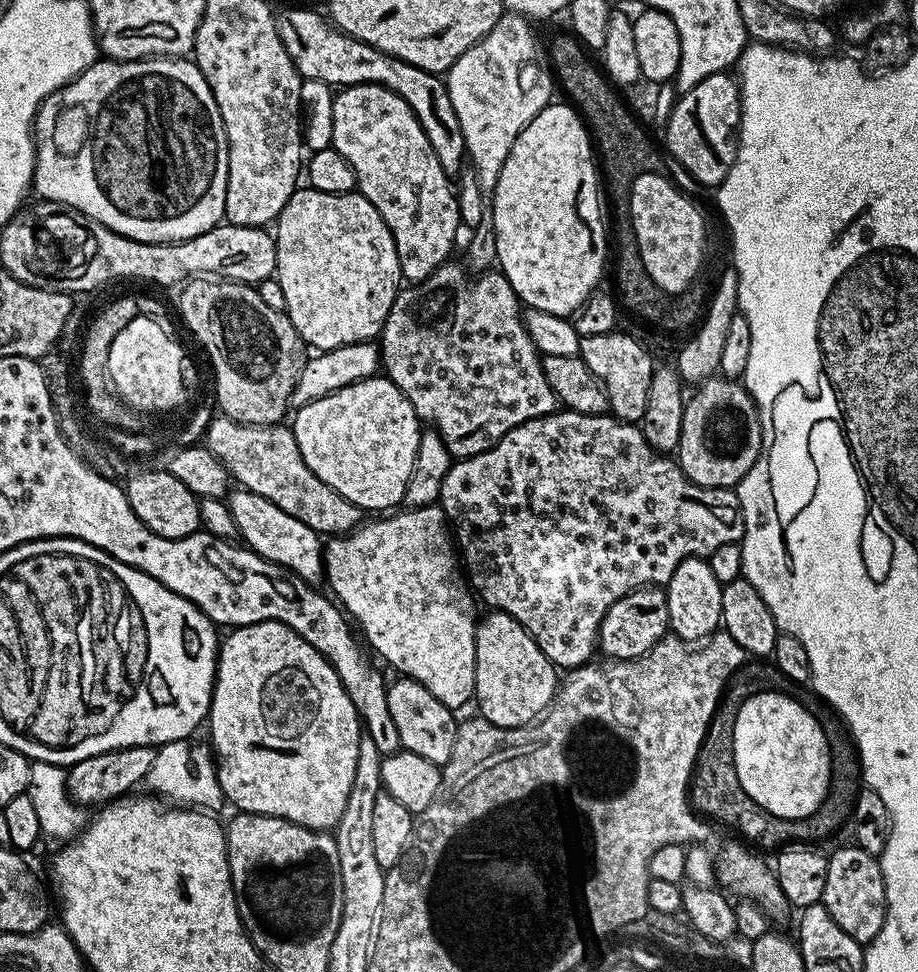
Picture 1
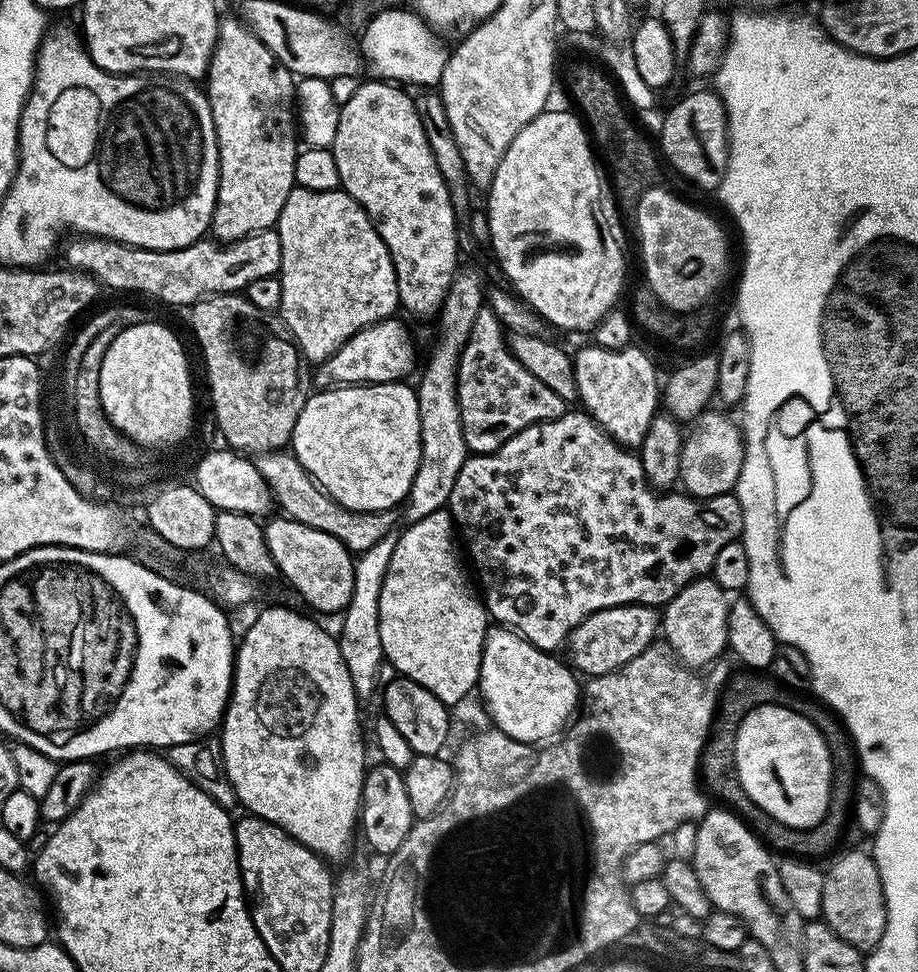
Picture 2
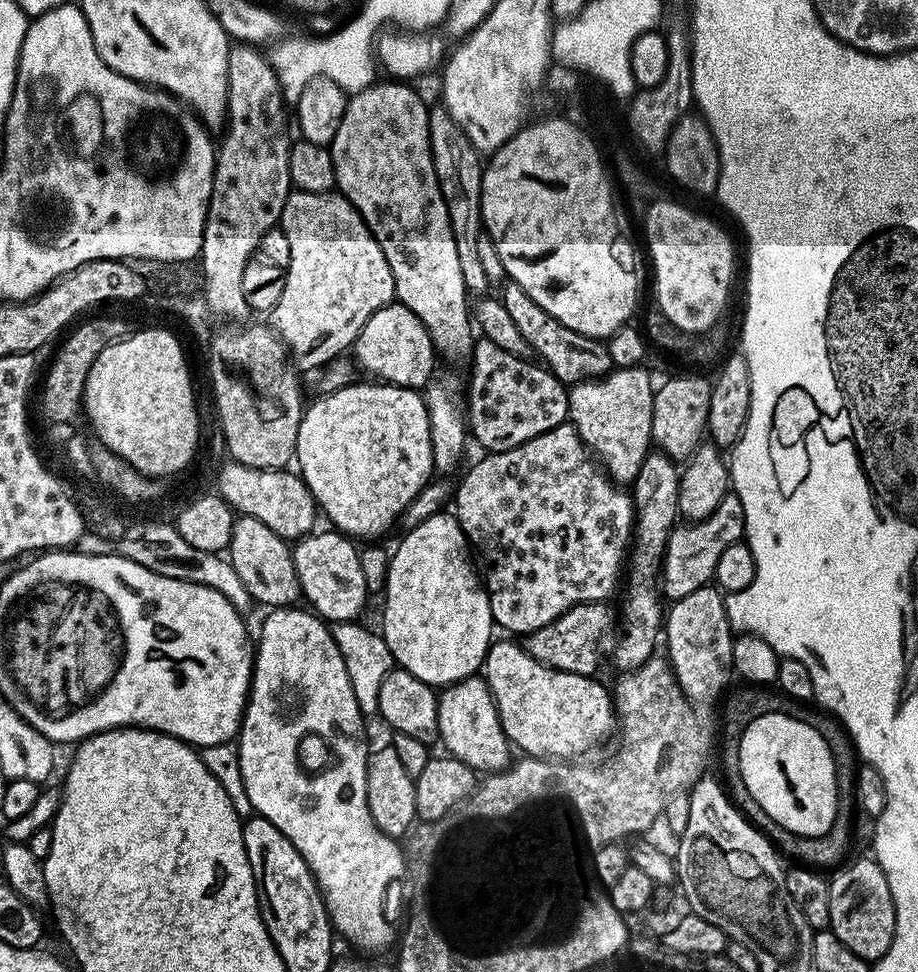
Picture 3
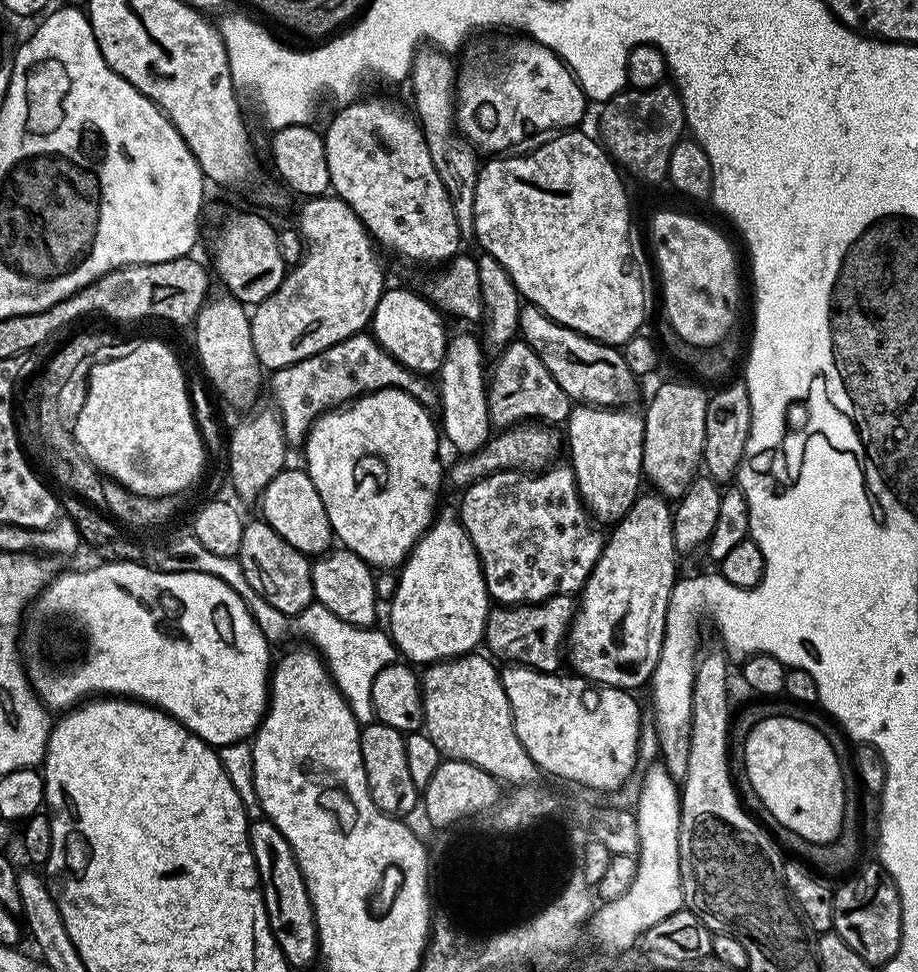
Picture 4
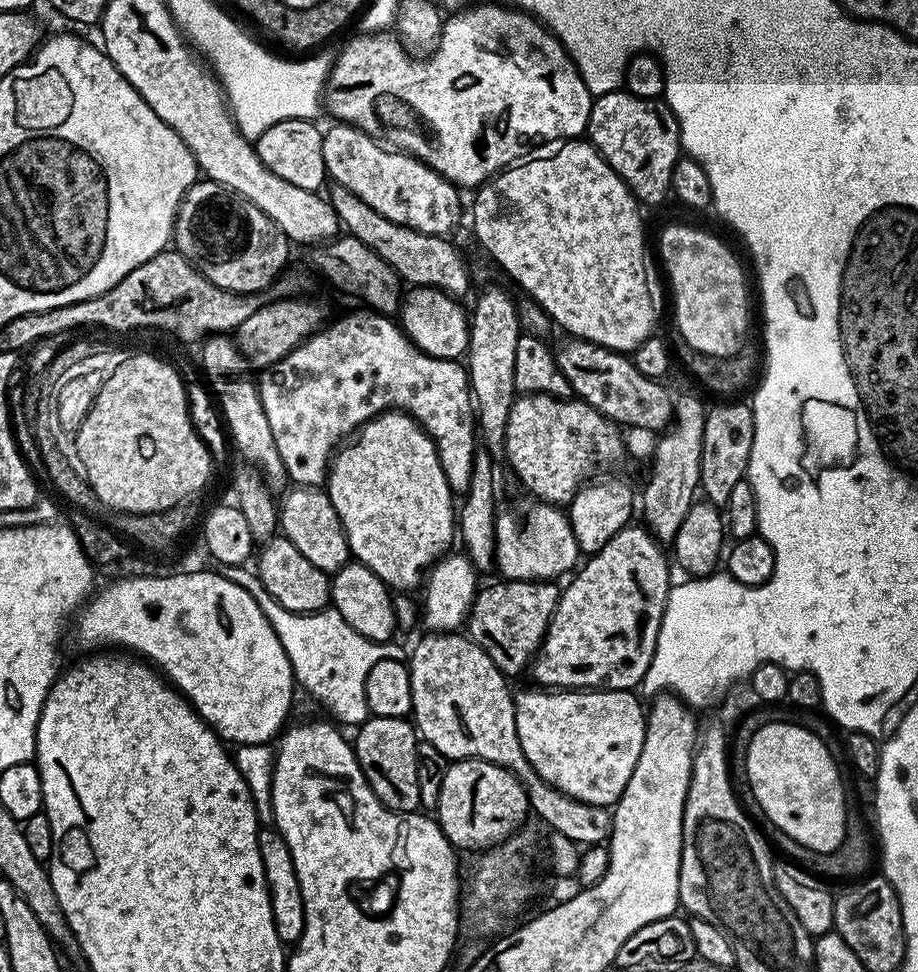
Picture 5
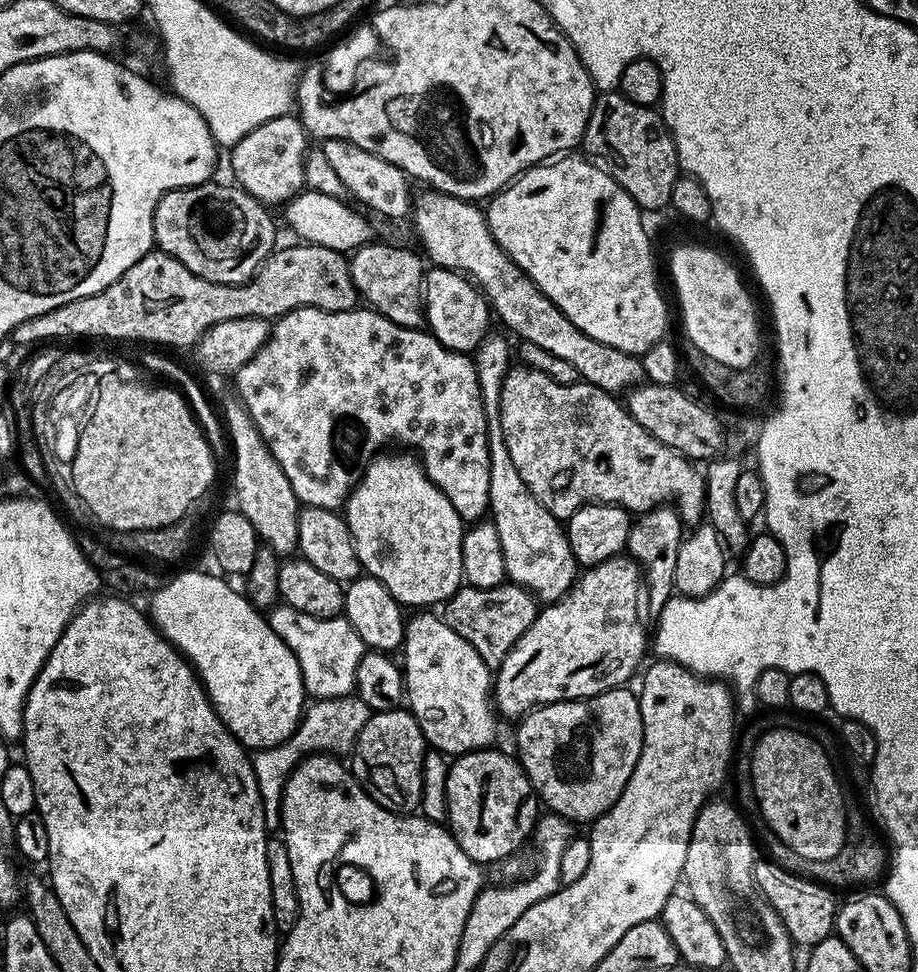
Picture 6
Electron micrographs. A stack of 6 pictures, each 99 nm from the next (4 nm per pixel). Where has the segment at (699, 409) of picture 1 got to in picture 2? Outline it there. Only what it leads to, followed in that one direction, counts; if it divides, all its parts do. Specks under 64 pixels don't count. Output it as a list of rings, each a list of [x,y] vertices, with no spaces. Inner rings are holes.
[[[706,410],[702,415],[691,421],[689,428],[692,429],[687,429],[684,445],[682,446],[682,462],[680,463],[678,484],[688,495],[696,496],[699,500],[732,492],[740,477],[742,462],[744,461],[744,434],[741,425],[737,421],[735,424],[724,412],[712,411]]]

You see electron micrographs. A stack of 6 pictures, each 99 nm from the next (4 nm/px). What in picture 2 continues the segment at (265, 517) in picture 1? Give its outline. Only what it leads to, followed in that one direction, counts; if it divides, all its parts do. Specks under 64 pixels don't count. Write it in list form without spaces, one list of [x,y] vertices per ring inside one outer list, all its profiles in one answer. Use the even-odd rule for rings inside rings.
[[[269,519],[263,525],[266,546],[270,546],[277,573],[292,583],[293,590],[310,607],[317,608],[320,612],[343,613],[354,594],[353,553],[342,546],[338,538],[330,538],[330,534],[322,534],[322,530],[314,530],[314,526],[302,526],[302,522],[297,520],[279,519]]]

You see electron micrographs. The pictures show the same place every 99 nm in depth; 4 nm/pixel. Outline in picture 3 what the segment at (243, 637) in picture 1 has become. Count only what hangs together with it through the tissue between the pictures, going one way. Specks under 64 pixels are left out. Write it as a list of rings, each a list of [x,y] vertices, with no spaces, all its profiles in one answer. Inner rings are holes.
[[[300,606],[274,608],[267,613],[264,625],[260,628],[260,640],[254,644],[254,659],[252,662],[252,685],[248,688],[248,703],[244,705],[244,716],[240,720],[238,747],[240,749],[240,765],[242,766],[242,782],[246,786],[246,798],[250,798],[250,806],[255,815],[266,818],[302,854],[306,866],[316,879],[316,885],[324,894],[324,902],[328,906],[328,919],[332,921],[333,929],[340,932],[356,948],[364,952],[380,952],[392,944],[392,924],[384,917],[384,899],[388,896],[388,887],[406,872],[406,852],[400,848],[395,839],[382,830],[374,822],[370,814],[370,806],[366,802],[366,766],[370,755],[369,749],[364,749],[365,713],[361,712],[354,698],[354,690],[350,686],[350,674],[346,670],[346,662],[342,658],[342,650],[338,650],[338,642],[334,642],[331,627],[321,617],[311,610],[303,612]]]

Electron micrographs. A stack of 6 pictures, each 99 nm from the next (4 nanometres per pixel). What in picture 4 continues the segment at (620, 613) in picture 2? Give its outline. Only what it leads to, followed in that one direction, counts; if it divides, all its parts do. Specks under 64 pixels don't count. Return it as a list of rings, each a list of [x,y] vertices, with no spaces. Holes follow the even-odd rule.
[[[568,594],[552,596],[540,604],[493,607],[484,627],[483,643],[486,648],[488,644],[487,651],[497,661],[508,660],[504,662],[515,662],[520,666],[534,668],[537,672],[559,673],[560,663],[566,660],[568,630],[572,627],[577,611],[577,601]]]

